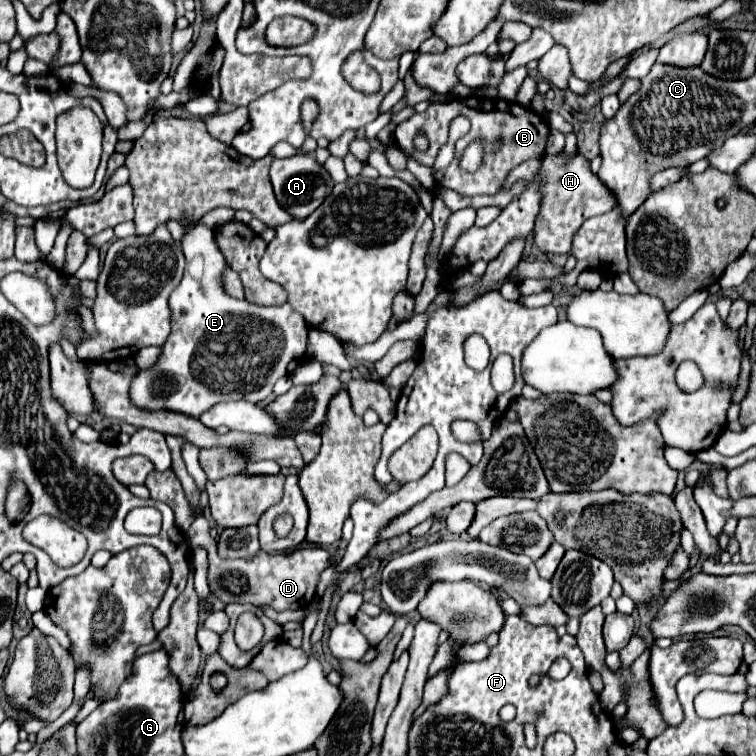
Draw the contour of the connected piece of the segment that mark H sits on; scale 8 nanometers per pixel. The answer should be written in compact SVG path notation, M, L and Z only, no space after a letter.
M564 153L558 155L546 155L542 159L542 169L536 179L544 181L544 199L540 207L540 215L536 219L536 247L544 253L570 253L572 237L576 229L594 215L608 213L616 207L616 199L612 193L604 187L602 181L598 181L598 175L594 175L588 167L588 161L578 153L574 157L566 157Z

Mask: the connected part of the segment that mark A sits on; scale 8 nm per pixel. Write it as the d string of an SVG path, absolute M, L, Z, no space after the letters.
M308 153L294 155L288 159L274 159L270 165L270 179L272 179L278 203L296 219L308 217L318 205L322 205L324 197L328 197L328 193L332 193L332 187L334 187L334 181L330 173L324 169L324 165L318 163Z

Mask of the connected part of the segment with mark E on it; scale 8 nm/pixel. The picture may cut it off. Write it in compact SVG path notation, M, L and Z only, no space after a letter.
M192 223L186 227L186 235L182 239L182 249L184 249L184 255L186 255L186 269L184 269L184 277L180 281L180 285L172 291L170 295L170 325L172 325L172 331L160 351L160 357L158 361L148 367L148 369L140 369L134 377L132 377L132 385L130 385L130 401L144 409L144 411L156 411L156 409L166 409L166 411L178 411L178 413L184 413L184 415L190 415L190 417L200 417L204 413L204 407L206 405L216 405L220 401L234 401L234 399L246 399L250 403L262 403L264 399L268 399L272 395L272 387L274 383L280 379L280 377L286 377L294 371L294 367L300 363L300 359L304 357L304 349L306 349L306 323L296 323L298 315L290 311L288 305L280 305L276 307L276 317L282 319L282 321L294 321L294 323L274 323L274 307L256 307L252 303L248 303L246 299L234 299L230 295L224 293L222 289L222 271L228 267L226 265L226 259L224 255L220 253L216 241L214 241L214 231L200 225L200 223Z

